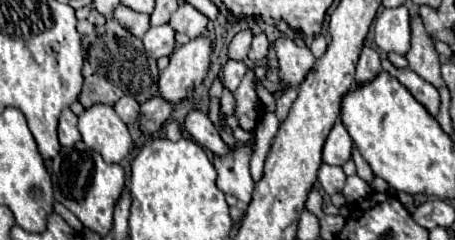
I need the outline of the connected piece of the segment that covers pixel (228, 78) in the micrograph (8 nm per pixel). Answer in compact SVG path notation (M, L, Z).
M229 59L223 67L223 85L229 87L231 91L235 91L239 87L239 83L243 81L245 73L249 71L249 65L241 59Z

